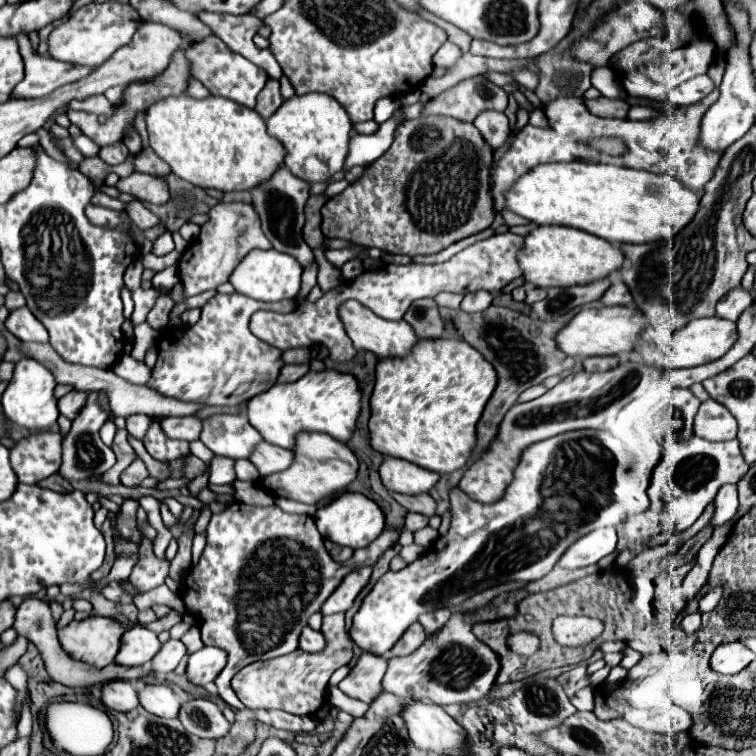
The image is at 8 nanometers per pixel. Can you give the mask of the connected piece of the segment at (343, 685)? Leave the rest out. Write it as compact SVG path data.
M362 652L354 668L338 684L338 688L352 698L372 702L382 692L382 678L386 674L386 666L388 662L384 656Z

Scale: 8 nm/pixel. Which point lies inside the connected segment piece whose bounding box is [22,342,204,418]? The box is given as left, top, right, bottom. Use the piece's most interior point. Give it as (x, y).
(126, 399)

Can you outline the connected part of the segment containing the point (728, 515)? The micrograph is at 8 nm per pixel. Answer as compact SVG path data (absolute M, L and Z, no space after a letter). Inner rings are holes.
M722 486L718 496L716 496L716 512L714 512L714 518L712 518L712 526L720 526L728 520L732 520L738 512L738 486Z

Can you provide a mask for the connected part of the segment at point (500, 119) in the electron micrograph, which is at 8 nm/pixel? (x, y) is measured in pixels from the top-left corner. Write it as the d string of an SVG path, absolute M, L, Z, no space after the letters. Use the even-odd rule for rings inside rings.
M486 110L486 112L480 112L474 120L476 128L482 132L484 140L496 150L500 148L508 134L510 134L510 122L506 118L504 112L498 112L498 110Z

